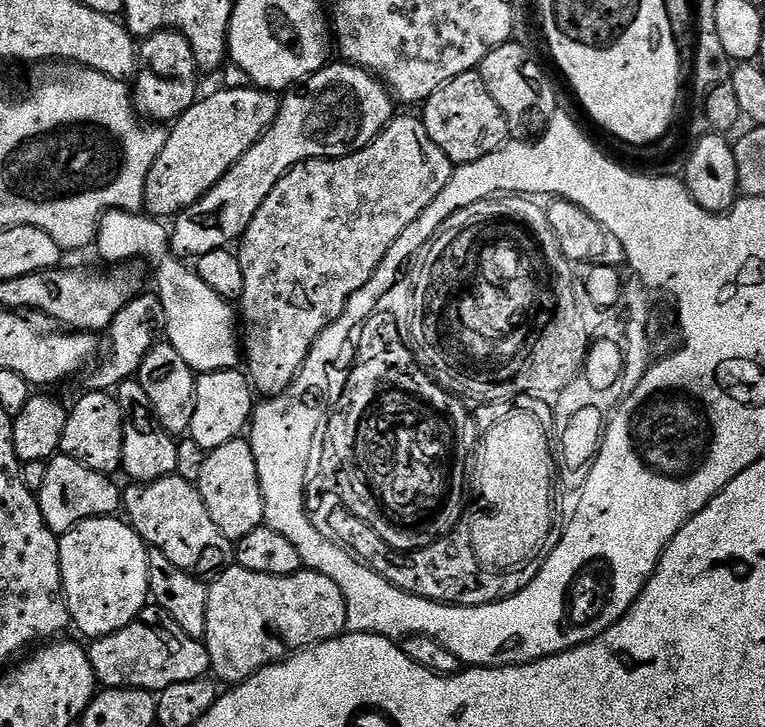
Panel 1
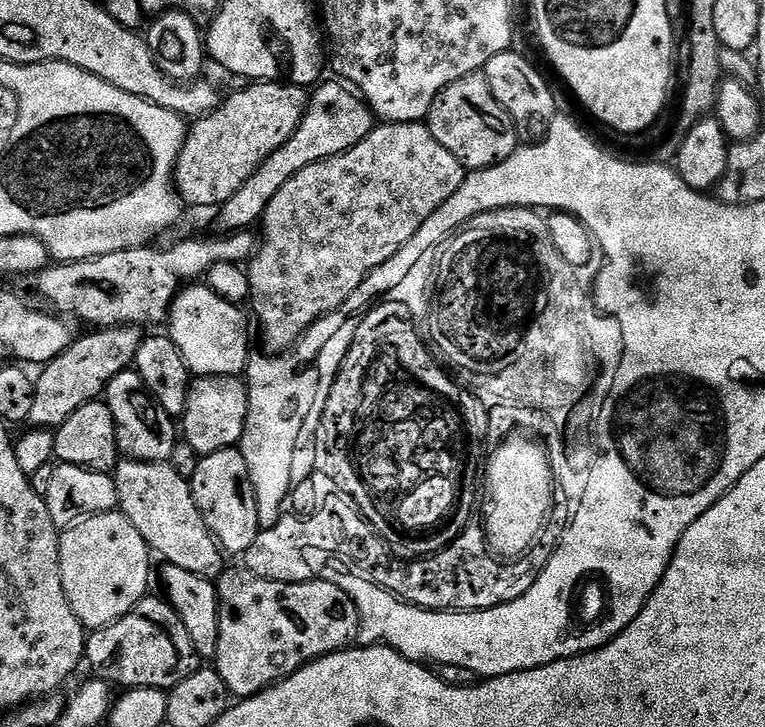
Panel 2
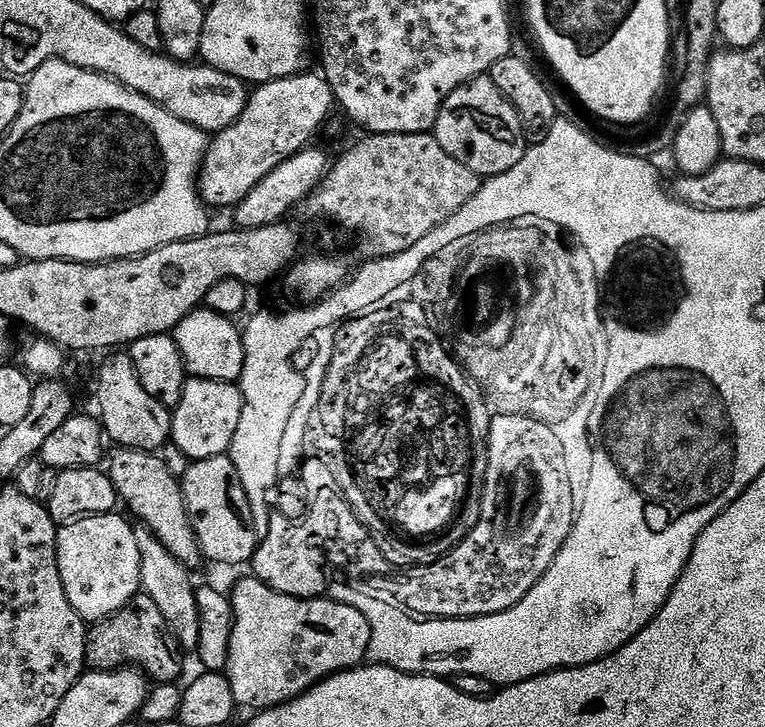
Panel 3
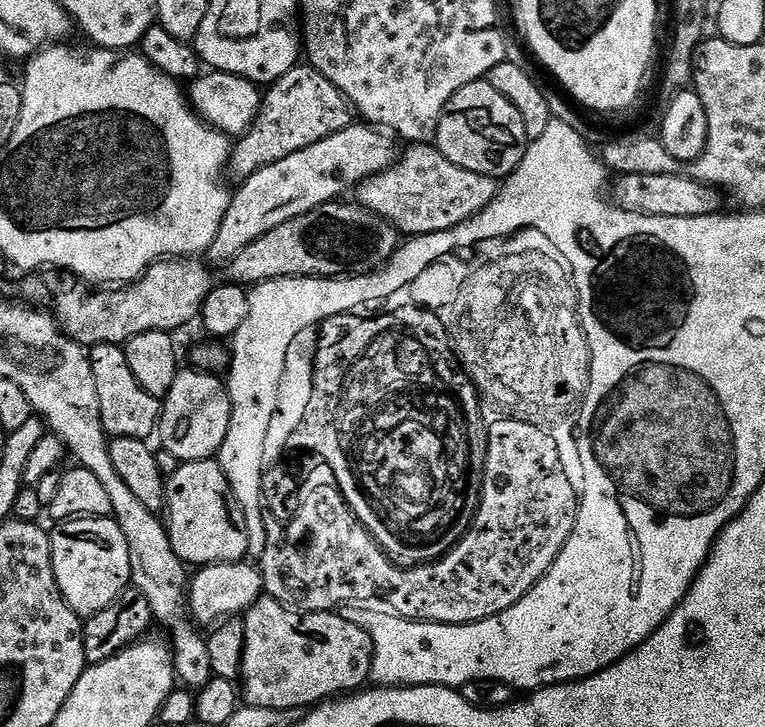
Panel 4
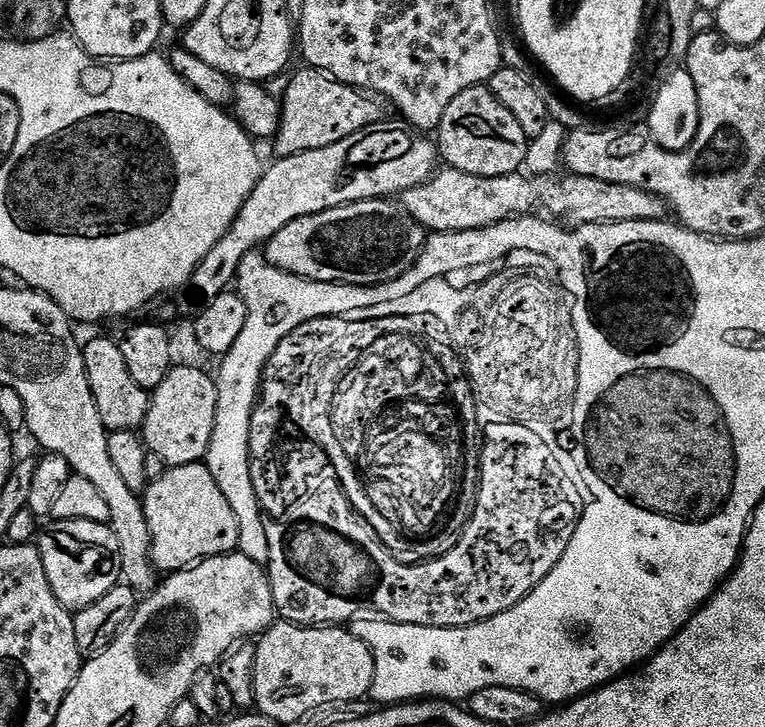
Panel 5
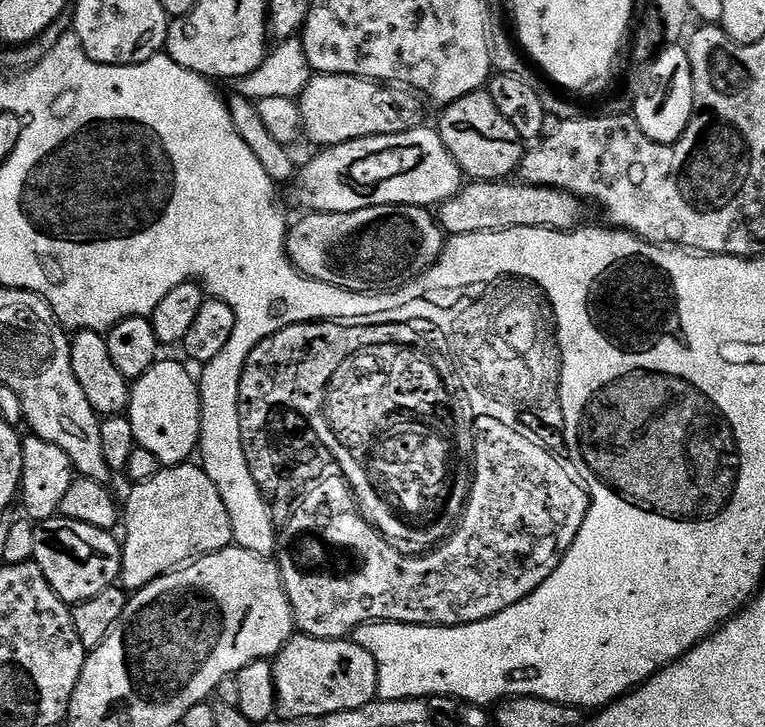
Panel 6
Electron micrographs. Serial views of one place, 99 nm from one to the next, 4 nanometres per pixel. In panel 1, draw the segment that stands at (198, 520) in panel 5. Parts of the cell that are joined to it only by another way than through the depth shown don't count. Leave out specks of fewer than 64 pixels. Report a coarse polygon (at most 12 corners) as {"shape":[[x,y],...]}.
{"shape":[[247,439],[208,452],[198,485],[230,541],[264,524]]}

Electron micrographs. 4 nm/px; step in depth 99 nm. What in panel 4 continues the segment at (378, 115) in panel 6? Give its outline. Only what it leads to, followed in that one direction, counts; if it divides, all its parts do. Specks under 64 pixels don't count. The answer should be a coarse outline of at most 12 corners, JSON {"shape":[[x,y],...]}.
{"shape":[[311,66],[263,93],[227,171],[258,170],[353,123],[347,98]]}

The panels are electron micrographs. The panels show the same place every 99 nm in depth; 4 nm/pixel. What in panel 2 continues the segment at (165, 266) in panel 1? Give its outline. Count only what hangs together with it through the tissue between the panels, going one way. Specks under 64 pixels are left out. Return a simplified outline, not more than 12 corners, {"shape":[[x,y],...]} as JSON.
{"shape":[[207,283],[180,289],[166,334],[193,377],[247,369],[249,317]]}

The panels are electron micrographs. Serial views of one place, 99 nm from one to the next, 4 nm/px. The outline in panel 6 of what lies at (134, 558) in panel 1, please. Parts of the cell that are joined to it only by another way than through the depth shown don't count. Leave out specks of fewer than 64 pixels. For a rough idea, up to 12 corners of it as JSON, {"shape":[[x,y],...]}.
{"shape":[[59,514],[36,524],[32,559],[69,604],[120,578],[112,532]]}

